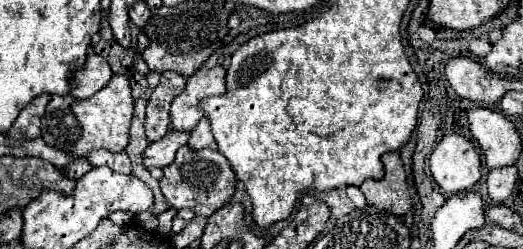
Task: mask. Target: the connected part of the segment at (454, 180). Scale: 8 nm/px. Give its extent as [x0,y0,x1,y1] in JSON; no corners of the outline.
[430,134,480,194]

